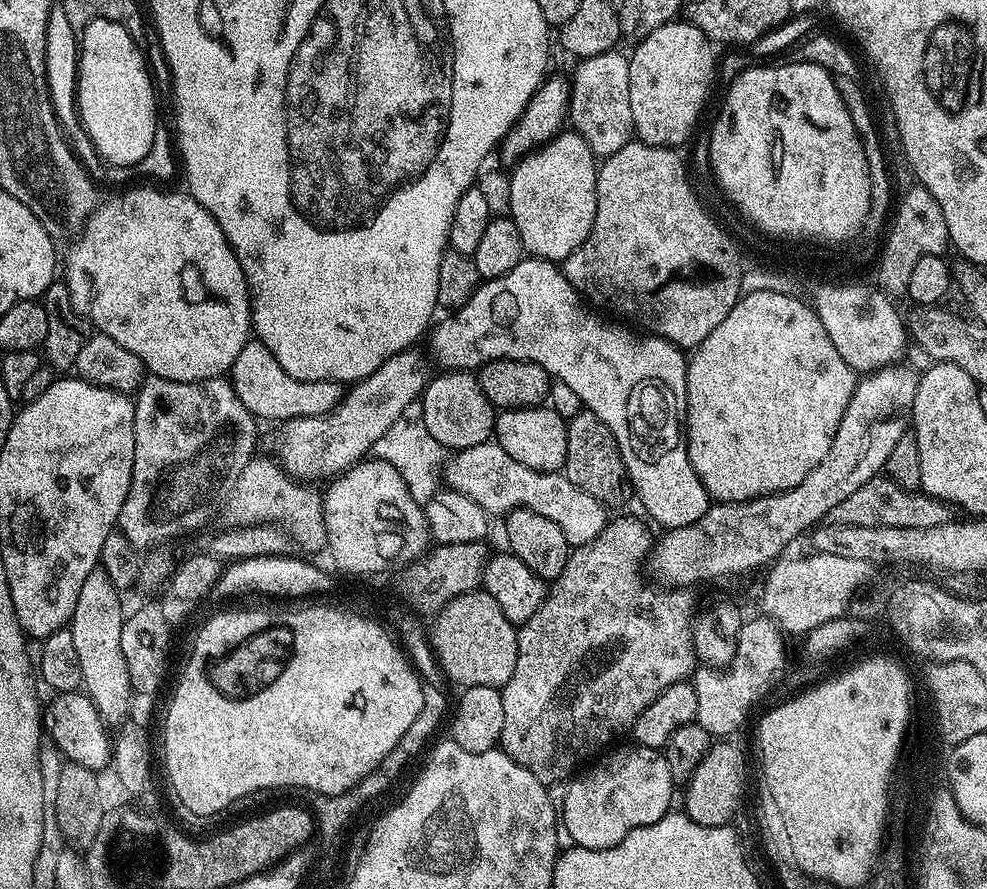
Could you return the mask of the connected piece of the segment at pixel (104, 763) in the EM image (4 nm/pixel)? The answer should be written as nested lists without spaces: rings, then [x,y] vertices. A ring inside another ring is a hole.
[[[77,690],[75,692],[61,692],[51,697],[53,700],[46,704],[42,712],[42,728],[48,736],[52,739],[52,744],[61,752],[62,755],[68,759],[69,765],[78,768],[91,768],[99,770],[99,768],[106,769],[109,767],[110,761],[113,759],[113,741],[108,741],[109,725],[104,719],[100,717],[99,710],[94,706],[94,702],[83,691]]]

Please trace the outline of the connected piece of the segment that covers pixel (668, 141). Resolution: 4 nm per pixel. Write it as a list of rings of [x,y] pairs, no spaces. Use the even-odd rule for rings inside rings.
[[[677,18],[668,24],[658,26],[645,40],[639,41],[636,48],[627,57],[630,72],[630,109],[633,114],[635,139],[650,146],[676,148],[686,145],[693,139],[700,120],[700,111],[708,100],[708,91],[712,88],[712,76],[718,72],[718,56],[712,53],[713,41],[708,39],[701,28],[687,19]]]

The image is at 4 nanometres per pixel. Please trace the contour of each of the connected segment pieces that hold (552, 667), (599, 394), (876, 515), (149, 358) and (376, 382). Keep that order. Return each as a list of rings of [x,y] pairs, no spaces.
[[[615,517],[598,540],[579,545],[569,555],[566,570],[549,587],[548,597],[534,618],[519,625],[518,662],[514,662],[514,674],[500,694],[503,718],[499,747],[546,786],[567,781],[587,756],[599,748],[607,749],[612,736],[631,733],[638,714],[662,690],[687,681],[697,667],[692,648],[693,613],[676,597],[679,595],[656,594],[640,586],[640,562],[650,552],[645,521],[641,520]]]
[[[525,258],[514,266],[514,270],[510,270],[510,274],[483,281],[470,302],[455,309],[449,320],[442,321],[440,325],[437,323],[431,329],[430,337],[437,358],[448,370],[479,370],[491,360],[521,360],[534,362],[542,366],[542,370],[546,370],[553,380],[566,382],[566,386],[578,394],[581,405],[587,411],[598,414],[598,418],[610,426],[628,471],[628,483],[634,489],[635,499],[637,496],[641,506],[648,511],[647,519],[661,524],[664,530],[690,526],[706,514],[710,497],[688,453],[688,360],[685,353],[678,345],[660,336],[641,334],[631,327],[611,324],[595,314],[600,315],[589,307],[576,287],[565,278],[559,263]]]
[[[881,474],[870,478],[866,486],[858,486],[846,502],[838,502],[834,506],[830,520],[833,524],[849,524],[850,526],[886,526],[887,528],[926,529],[942,526],[953,519],[953,509],[943,500],[936,500],[926,495],[923,490],[911,492],[898,486],[887,475]]]
[[[132,188],[129,192],[106,201],[105,204],[103,201],[92,213],[87,228],[72,246],[72,257],[68,260],[68,269],[65,272],[63,269],[62,276],[70,290],[70,298],[77,312],[99,335],[114,338],[118,346],[136,355],[151,375],[161,376],[170,382],[201,384],[203,380],[219,380],[225,374],[231,373],[234,358],[238,358],[242,346],[246,346],[252,332],[252,294],[248,279],[244,276],[242,266],[236,257],[236,251],[230,246],[222,226],[218,226],[216,219],[193,196],[189,196],[187,191],[159,192],[156,188]]]
[[[411,347],[405,352],[394,354],[394,358],[382,362],[382,366],[374,370],[374,374],[364,380],[355,381],[345,391],[340,404],[334,410],[321,416],[287,421],[283,427],[285,444],[280,448],[284,455],[283,467],[291,475],[310,482],[322,476],[335,478],[353,464],[365,459],[386,430],[398,421],[402,410],[424,395],[430,371],[428,372],[423,354],[416,351],[415,347]]]

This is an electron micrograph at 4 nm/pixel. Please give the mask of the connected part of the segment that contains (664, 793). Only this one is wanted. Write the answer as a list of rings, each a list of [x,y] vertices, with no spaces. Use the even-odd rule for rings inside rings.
[[[635,742],[629,745],[617,752],[609,751],[601,764],[594,765],[589,772],[581,771],[565,787],[562,823],[570,830],[577,848],[613,848],[630,830],[658,822],[673,807],[674,781],[663,751]]]

